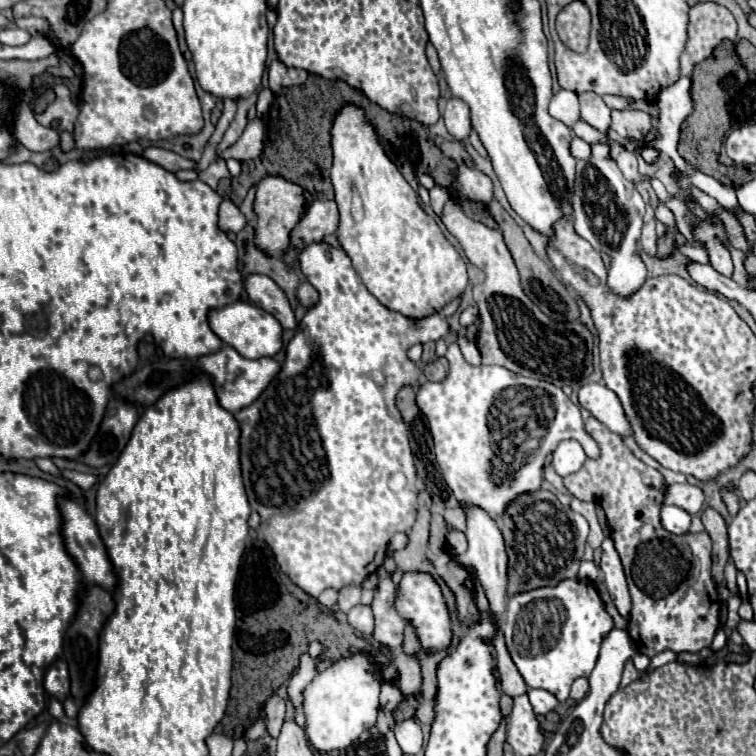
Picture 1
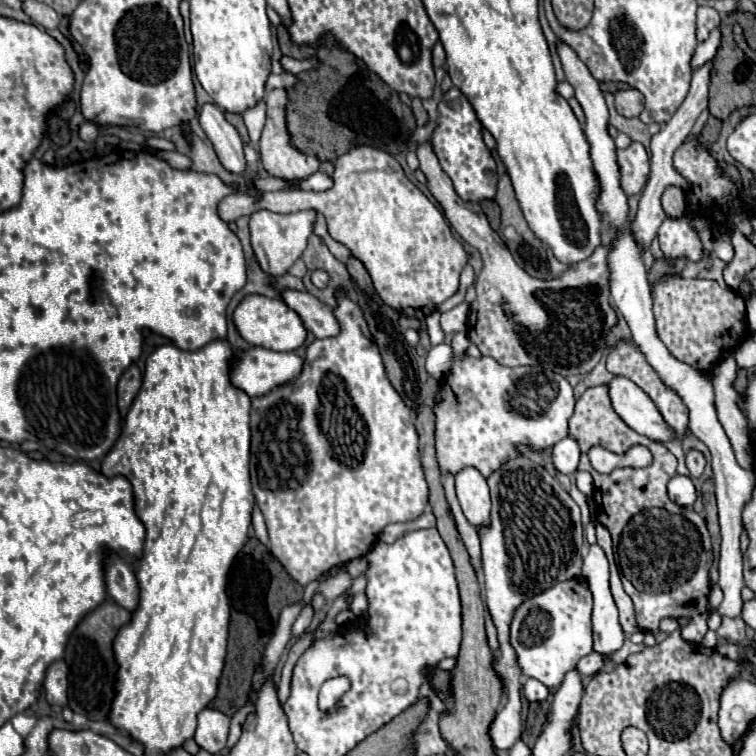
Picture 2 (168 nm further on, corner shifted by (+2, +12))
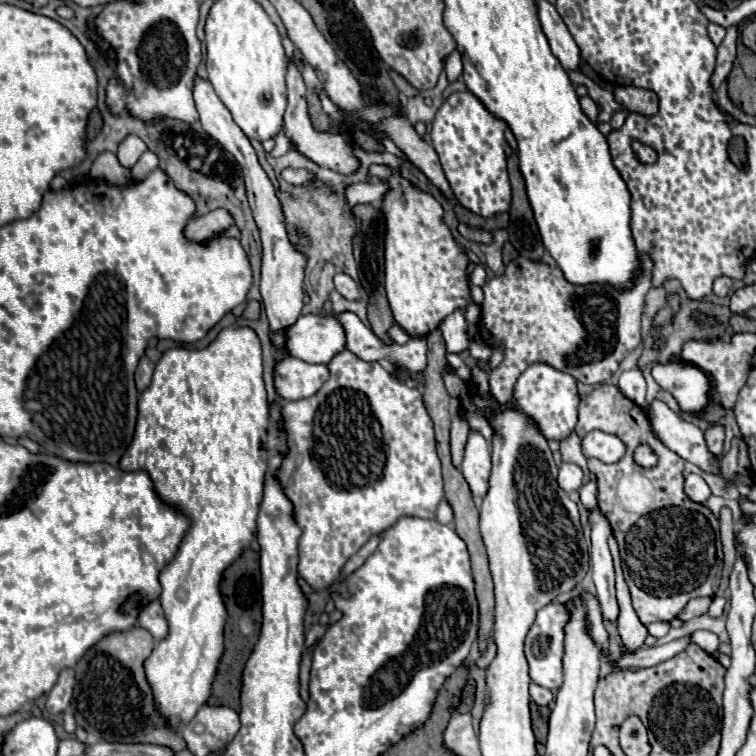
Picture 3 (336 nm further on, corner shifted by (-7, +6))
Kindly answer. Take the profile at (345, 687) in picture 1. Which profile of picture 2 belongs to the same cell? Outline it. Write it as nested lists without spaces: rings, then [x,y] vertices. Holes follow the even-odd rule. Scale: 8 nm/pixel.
[[[335,676],[335,678],[329,678],[323,682],[321,686],[321,692],[319,692],[319,708],[321,712],[325,714],[333,714],[337,712],[337,704],[339,700],[349,692],[351,688],[351,682],[347,676]]]

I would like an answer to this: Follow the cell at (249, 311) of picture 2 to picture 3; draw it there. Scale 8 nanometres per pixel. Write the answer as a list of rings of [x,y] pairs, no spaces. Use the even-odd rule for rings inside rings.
[[[308,314],[300,316],[296,326],[288,330],[288,352],[294,358],[300,358],[310,364],[328,364],[336,354],[346,350],[346,330],[336,316],[326,314]]]

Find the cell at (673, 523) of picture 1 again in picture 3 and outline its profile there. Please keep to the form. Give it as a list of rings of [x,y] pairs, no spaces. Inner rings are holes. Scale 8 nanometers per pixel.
[[[688,474],[686,476],[686,482],[684,482],[684,492],[694,500],[694,502],[700,502],[704,504],[710,496],[710,488],[708,484],[704,482],[704,478],[700,474]]]

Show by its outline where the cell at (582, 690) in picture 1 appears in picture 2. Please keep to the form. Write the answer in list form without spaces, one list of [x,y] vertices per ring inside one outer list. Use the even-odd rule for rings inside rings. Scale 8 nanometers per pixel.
[[[591,652],[589,656],[585,656],[577,662],[577,672],[581,676],[595,676],[601,668],[603,668],[603,660],[597,652]]]

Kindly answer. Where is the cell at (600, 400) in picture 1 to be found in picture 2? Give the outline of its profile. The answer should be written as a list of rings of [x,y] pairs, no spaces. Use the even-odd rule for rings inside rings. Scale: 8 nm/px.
[[[615,376],[607,382],[607,394],[611,400],[611,408],[615,414],[637,434],[643,434],[651,440],[675,440],[671,428],[667,428],[663,416],[651,402],[651,398],[631,380],[623,376]]]

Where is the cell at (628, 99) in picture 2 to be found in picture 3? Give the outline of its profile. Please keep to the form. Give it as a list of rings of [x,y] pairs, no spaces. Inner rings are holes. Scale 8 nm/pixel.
[[[616,86],[614,98],[628,112],[638,112],[644,116],[652,116],[658,112],[658,96],[652,90],[644,90],[636,86]]]

